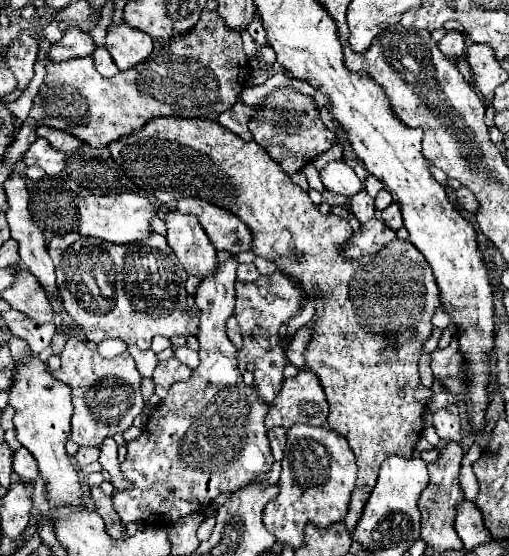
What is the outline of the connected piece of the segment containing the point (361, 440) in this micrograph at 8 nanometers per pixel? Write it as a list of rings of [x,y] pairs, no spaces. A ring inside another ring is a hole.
[[[155,118],[155,120],[151,120],[149,124],[145,124],[139,132],[133,132],[133,134],[127,136],[127,138],[121,138],[121,140],[117,140],[117,142],[111,142],[111,144],[109,144],[109,150],[111,150],[113,160],[115,160],[115,162],[121,166],[121,170],[125,172],[125,176],[131,178],[133,184],[137,184],[141,190],[145,190],[147,194],[155,196],[161,204],[167,204],[167,202],[173,202],[173,200],[177,202],[181,196],[193,196],[193,198],[207,200],[207,202],[211,202],[211,204],[215,204],[215,206],[221,206],[221,208],[233,212],[235,216],[239,216],[239,218],[249,226],[249,230],[251,230],[251,234],[253,234],[253,248],[251,248],[251,252],[253,252],[255,256],[261,256],[261,258],[273,262],[273,264],[277,266],[277,270],[281,270],[285,276],[291,276],[293,280],[299,280],[299,286],[305,290],[307,300],[309,300],[309,298],[315,298],[315,300],[317,300],[317,302],[315,302],[315,320],[311,322],[311,330],[313,330],[313,332],[311,332],[311,342],[309,342],[307,348],[305,348],[305,364],[307,364],[307,368],[309,368],[311,372],[317,374],[317,378],[319,378],[319,382],[321,382],[321,386],[323,386],[323,392],[325,392],[327,402],[329,402],[329,416],[327,416],[327,420],[329,420],[331,428],[337,430],[341,436],[345,436],[345,440],[349,442],[349,448],[351,448],[353,454],[355,454],[357,468],[359,468],[359,470],[357,470],[357,484],[355,484],[355,488],[353,488],[353,492],[351,492],[349,514],[347,514],[347,518],[345,518],[347,530],[349,530],[349,534],[351,534],[351,530],[353,530],[355,524],[359,522],[359,516],[361,516],[363,506],[365,506],[365,502],[367,502],[367,496],[371,494],[371,490],[373,490],[373,486],[375,486],[375,480],[377,480],[381,462],[383,462],[387,456],[405,456],[405,458],[411,458],[411,454],[413,454],[413,450],[415,450],[415,442],[419,440],[419,434],[421,434],[421,430],[423,430],[423,414],[427,412],[429,398],[433,396],[433,390],[427,390],[427,388],[421,384],[421,380],[419,380],[419,370],[417,370],[419,358],[421,358],[421,348],[423,348],[425,340],[431,336],[431,330],[433,330],[433,326],[431,326],[431,316],[435,314],[435,308],[441,304],[441,300],[439,300],[439,288],[437,288],[437,284],[435,284],[435,278],[431,276],[431,268],[427,268],[427,260],[423,260],[423,254],[421,254],[409,240],[403,241],[399,240],[399,238],[391,240],[391,244],[383,246],[377,254],[359,258],[359,264],[357,264],[355,260],[347,260],[347,258],[341,256],[339,252],[341,252],[341,248],[343,248],[343,242],[345,242],[345,240],[351,236],[351,232],[353,232],[353,230],[351,230],[351,224],[349,224],[345,218],[339,218],[339,216],[335,216],[335,214],[321,214],[319,208],[309,200],[307,192],[301,190],[301,188],[279,168],[279,164],[267,156],[267,152],[265,152],[257,142],[253,142],[253,140],[251,140],[251,142],[245,142],[245,140],[241,140],[237,134],[229,132],[227,128],[223,128],[221,124],[217,124],[217,122],[213,122],[213,120],[205,120],[205,118]],[[393,342],[397,344],[397,360],[385,360],[385,358],[383,358],[383,350],[385,350],[389,344],[393,344]]]

